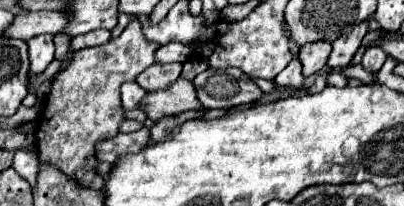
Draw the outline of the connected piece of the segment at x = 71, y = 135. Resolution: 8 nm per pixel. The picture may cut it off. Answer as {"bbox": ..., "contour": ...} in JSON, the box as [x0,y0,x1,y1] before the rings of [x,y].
{"bbox":[36,17,158,189],"contour":[[[132,17],[120,37],[110,39],[100,47],[76,51],[72,63],[56,75],[52,91],[44,101],[44,109],[36,123],[40,161],[58,167],[84,187],[102,189],[104,177],[94,171],[98,163],[94,157],[94,145],[100,139],[118,135],[118,127],[124,121],[120,85],[124,81],[134,81],[138,73],[148,69],[154,63],[154,53],[158,47],[158,43],[144,37],[138,17]]]}

